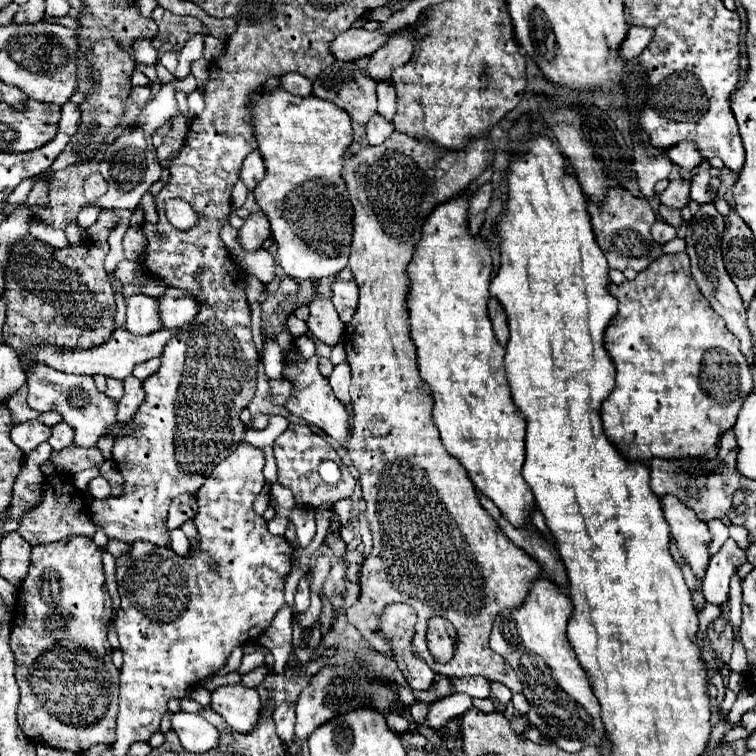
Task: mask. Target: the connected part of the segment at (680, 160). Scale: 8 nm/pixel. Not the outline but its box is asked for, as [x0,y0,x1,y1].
[666,142,702,172]

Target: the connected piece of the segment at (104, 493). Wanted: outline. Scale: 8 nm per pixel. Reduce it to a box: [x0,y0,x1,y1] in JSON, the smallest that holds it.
[88,476,112,500]

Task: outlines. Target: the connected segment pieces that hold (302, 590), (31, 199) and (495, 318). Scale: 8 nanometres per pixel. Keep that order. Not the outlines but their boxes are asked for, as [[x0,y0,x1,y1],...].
[[294,578,310,612],[28,182,48,206],[488,298,508,346]]

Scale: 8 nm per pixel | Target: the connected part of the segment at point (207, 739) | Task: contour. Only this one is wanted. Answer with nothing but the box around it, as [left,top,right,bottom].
[172,710,220,752]

